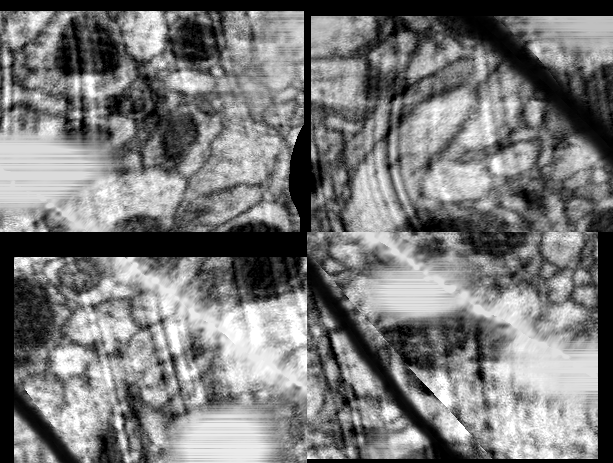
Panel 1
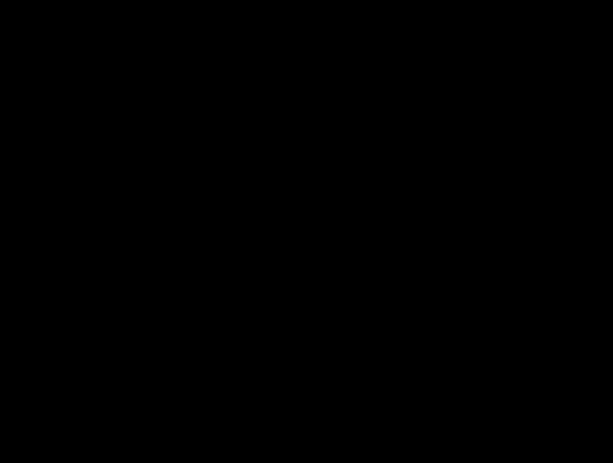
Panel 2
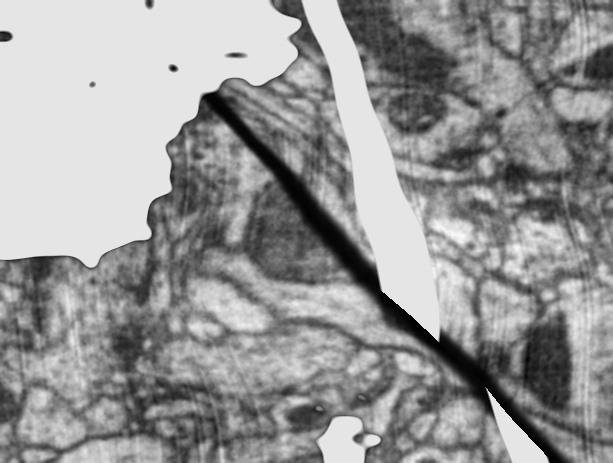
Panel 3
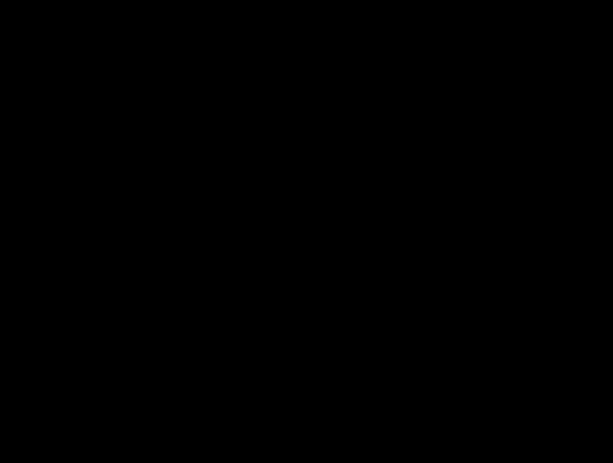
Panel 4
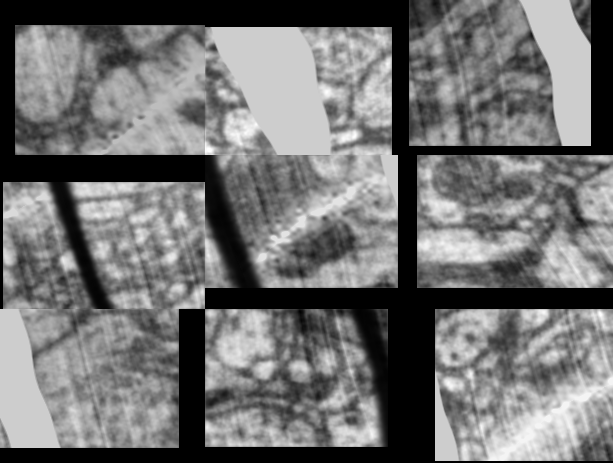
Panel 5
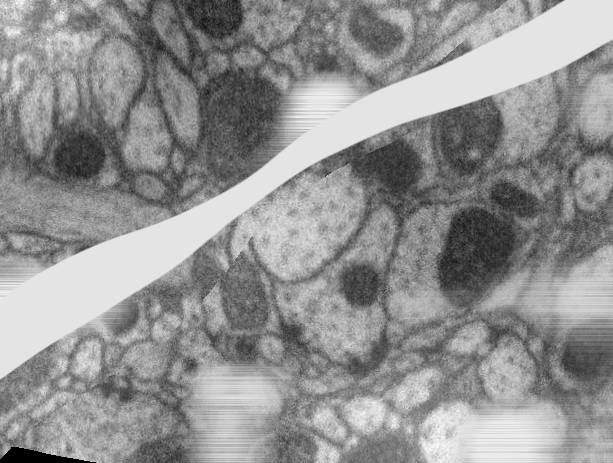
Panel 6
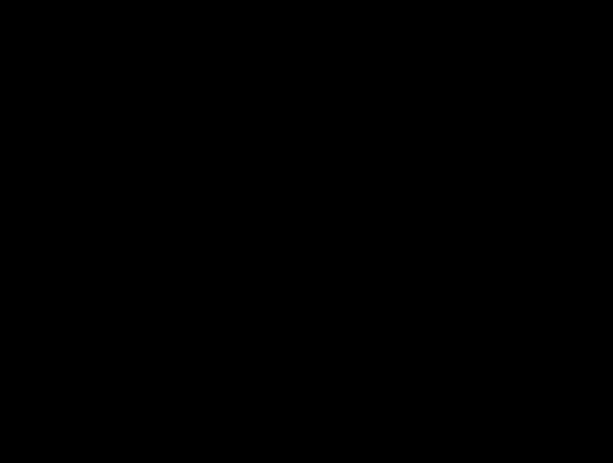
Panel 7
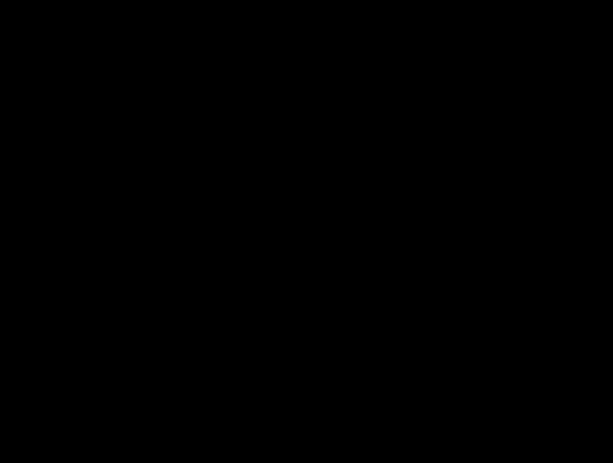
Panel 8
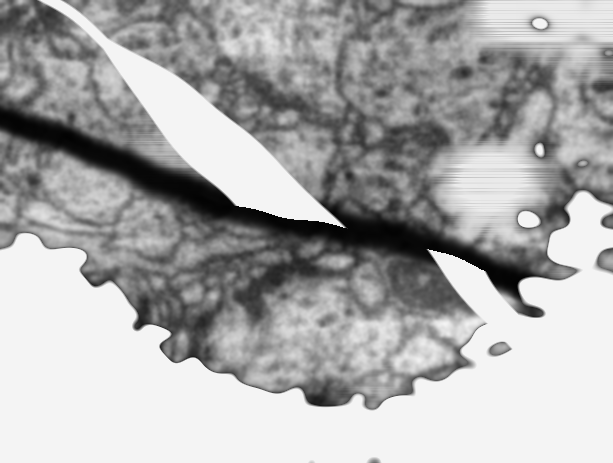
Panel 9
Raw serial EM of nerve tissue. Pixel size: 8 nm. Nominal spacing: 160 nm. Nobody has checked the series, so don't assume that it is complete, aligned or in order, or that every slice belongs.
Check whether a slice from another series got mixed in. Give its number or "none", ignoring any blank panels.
6

